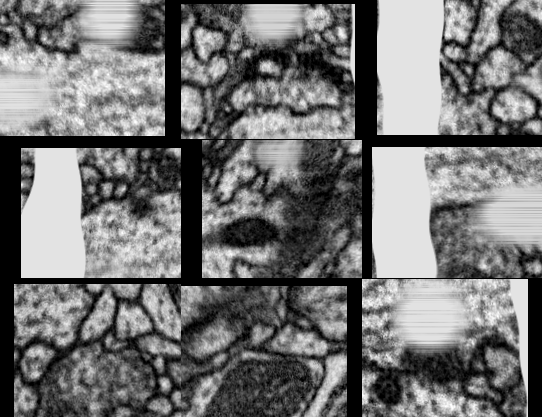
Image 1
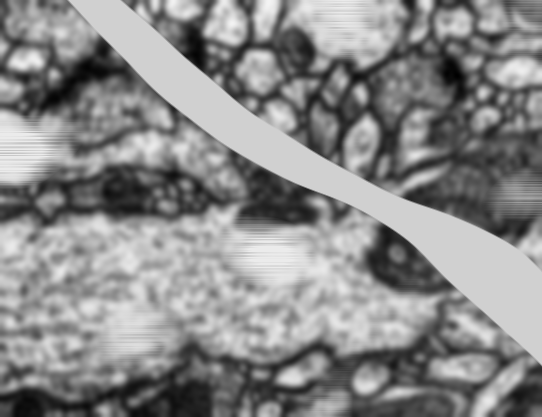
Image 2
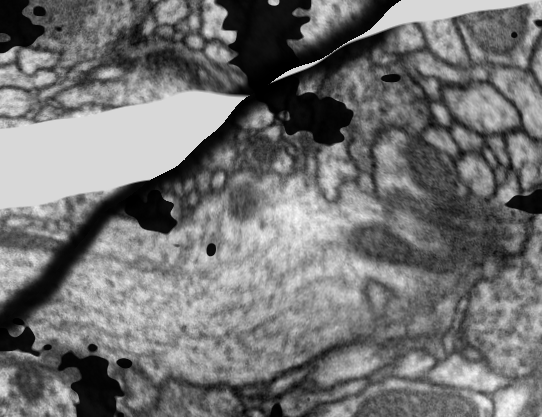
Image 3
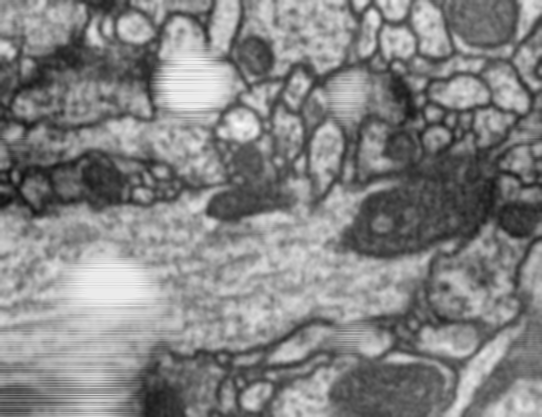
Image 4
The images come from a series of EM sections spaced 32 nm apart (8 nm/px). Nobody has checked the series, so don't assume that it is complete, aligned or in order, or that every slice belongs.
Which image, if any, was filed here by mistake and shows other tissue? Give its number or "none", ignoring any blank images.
none

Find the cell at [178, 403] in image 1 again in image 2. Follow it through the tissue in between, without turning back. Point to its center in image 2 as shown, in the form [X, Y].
[484, 93]

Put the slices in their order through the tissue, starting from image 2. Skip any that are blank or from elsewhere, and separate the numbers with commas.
2, 4, 3, 1

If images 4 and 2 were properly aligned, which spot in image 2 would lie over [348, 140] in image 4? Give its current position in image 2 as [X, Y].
[385, 135]

